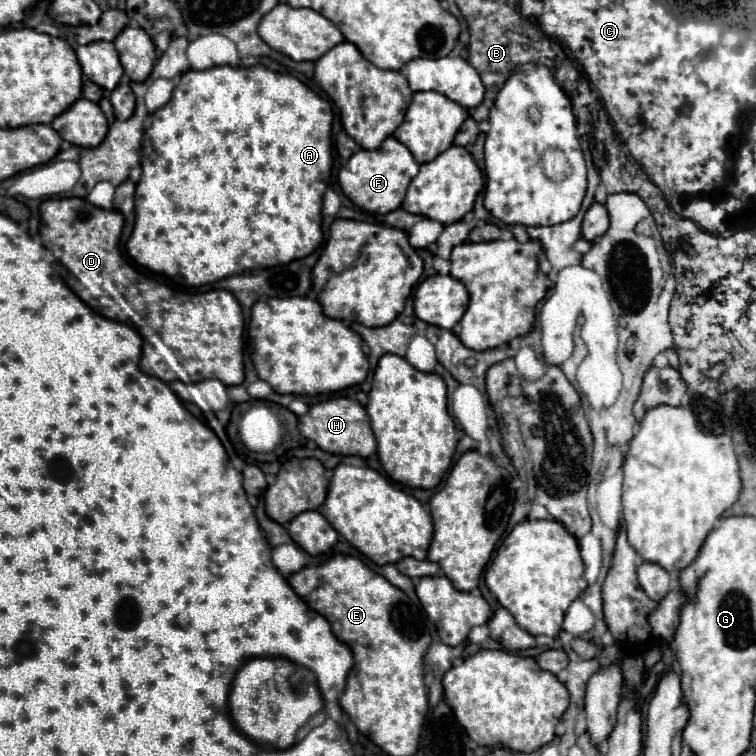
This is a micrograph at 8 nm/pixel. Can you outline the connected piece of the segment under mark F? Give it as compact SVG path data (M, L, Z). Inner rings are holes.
M394 136L386 138L384 144L378 150L358 150L348 164L340 170L338 174L338 182L342 192L360 208L368 210L368 212L376 212L376 214L386 214L392 212L396 208L400 208L404 196L406 196L406 188L410 184L410 180L418 174L420 164L414 160L412 152L398 142Z

